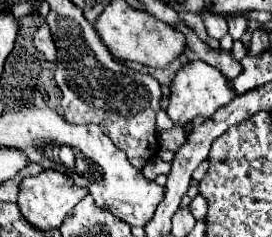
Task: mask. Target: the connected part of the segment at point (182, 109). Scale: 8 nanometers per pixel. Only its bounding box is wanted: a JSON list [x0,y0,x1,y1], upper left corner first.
[167,61,235,127]

